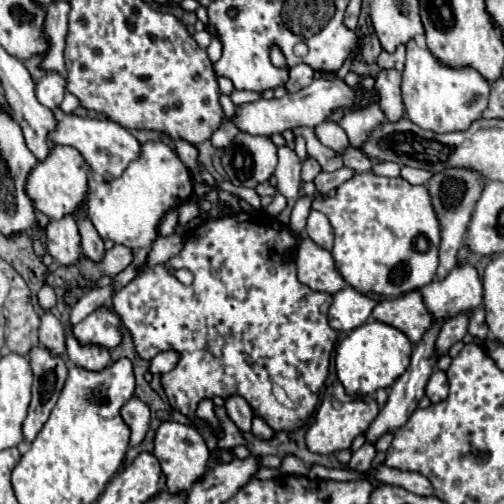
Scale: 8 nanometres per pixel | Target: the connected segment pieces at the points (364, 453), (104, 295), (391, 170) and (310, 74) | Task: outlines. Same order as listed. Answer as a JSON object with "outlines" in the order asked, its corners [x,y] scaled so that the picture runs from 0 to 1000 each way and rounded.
{"outlines":[[[[722,877],[722,885],[698,901],[698,913],[690,925],[702,937],[730,937],[742,905],[746,905],[746,885],[738,877]]],[[[210,563],[210,567],[194,571],[194,575],[175,579],[167,591],[159,591],[155,603],[139,615],[139,631],[135,631],[139,643],[155,643],[155,639],[167,635],[175,623],[183,623],[194,607],[218,599],[218,579],[222,579],[222,571],[218,571],[218,563]]],[[[758,321],[758,325],[742,325],[738,341],[750,349],[794,349],[794,329],[782,321]]],[[[591,127],[575,139],[575,159],[567,163],[571,183],[591,183],[595,175],[611,171],[623,155],[623,139],[611,127]]]]}

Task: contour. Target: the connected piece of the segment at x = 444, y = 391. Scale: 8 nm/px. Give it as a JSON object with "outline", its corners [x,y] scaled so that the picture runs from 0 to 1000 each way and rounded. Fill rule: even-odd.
{"outline":[[[861,734],[849,762],[845,762],[845,786],[857,798],[873,798],[889,786],[889,754],[885,754],[885,738],[877,734]]]}

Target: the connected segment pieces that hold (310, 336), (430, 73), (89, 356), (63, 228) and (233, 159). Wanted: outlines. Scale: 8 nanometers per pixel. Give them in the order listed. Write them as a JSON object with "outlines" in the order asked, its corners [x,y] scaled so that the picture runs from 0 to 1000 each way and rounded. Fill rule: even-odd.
{"outlines":[[[[472,421],[472,425],[448,425],[440,433],[417,433],[417,437],[401,440],[393,452],[385,452],[381,460],[373,460],[369,488],[361,492],[357,504],[349,504],[345,512],[337,512],[325,524],[310,524],[310,528],[294,532],[286,544],[278,544],[270,556],[262,556],[250,571],[242,571],[242,575],[234,575],[226,583],[226,591],[222,591],[226,615],[238,623],[246,647],[258,655],[262,671],[266,671],[266,683],[270,683],[270,698],[278,702],[278,710],[302,714],[321,694],[353,694],[361,702],[353,726],[345,734],[321,742],[321,766],[329,774],[337,806],[345,813],[361,817],[365,825],[381,829],[389,837],[389,845],[405,845],[405,837],[385,825],[393,798],[401,790],[425,790],[425,786],[452,790],[460,782],[476,782],[480,790],[492,794],[492,802],[500,806],[504,821],[520,825],[540,853],[587,853],[587,849],[603,845],[607,833],[611,833],[611,825],[623,817],[623,810],[631,802],[635,770],[643,768],[647,746],[651,746],[655,702],[663,694],[671,663],[651,647],[651,611],[655,611],[659,587],[643,583],[643,579],[623,579],[611,567],[595,563],[591,552],[587,552],[587,520],[583,520],[579,492],[591,492],[591,476],[595,476],[591,464],[567,460],[567,452],[560,452],[556,440],[548,440],[544,433],[532,433],[528,425],[520,429],[516,421],[512,425],[508,421],[500,421],[500,425],[496,421]],[[357,532],[373,532],[385,544],[385,560],[377,567],[357,563],[357,556],[345,548],[345,536],[357,536]],[[548,770],[563,774],[567,794],[552,794],[548,790]]],[[[821,79],[806,87],[806,127],[798,143],[798,198],[810,234],[857,262],[925,258],[948,238],[968,210],[972,167],[940,135],[889,135],[857,111],[849,95],[833,95]]],[[[131,647],[131,706],[151,726],[171,734],[202,734],[218,722],[218,698],[194,683],[159,683],[151,667],[143,667],[143,647]]],[[[147,429],[99,437],[99,444],[87,452],[87,468],[91,468],[91,496],[111,520],[139,528],[151,524],[155,512],[163,508],[159,464]]],[[[472,262],[440,310],[452,357],[468,369],[508,373],[528,361],[552,325],[548,286],[532,270]]]]}

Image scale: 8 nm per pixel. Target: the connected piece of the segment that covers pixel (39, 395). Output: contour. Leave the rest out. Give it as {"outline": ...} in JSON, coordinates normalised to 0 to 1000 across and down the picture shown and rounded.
{"outline":[[[87,687],[63,690],[56,702],[63,738],[67,738],[67,762],[63,762],[63,798],[56,810],[56,829],[48,837],[48,869],[52,877],[63,877],[79,849],[91,841],[119,774],[131,758],[135,730],[131,730],[131,706],[103,702]]]}

